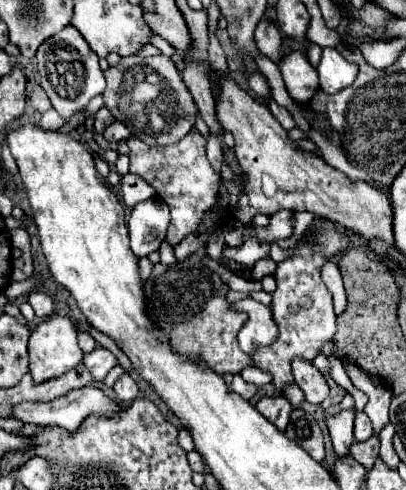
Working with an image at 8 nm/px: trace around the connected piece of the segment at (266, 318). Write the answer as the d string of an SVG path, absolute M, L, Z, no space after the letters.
M252 298L234 302L232 306L236 310L240 310L240 312L248 314L246 324L242 326L242 330L238 334L240 348L246 354L254 354L260 346L274 344L274 340L278 338L278 326L276 326L276 322L274 322L272 312L270 312L268 306L256 302Z

